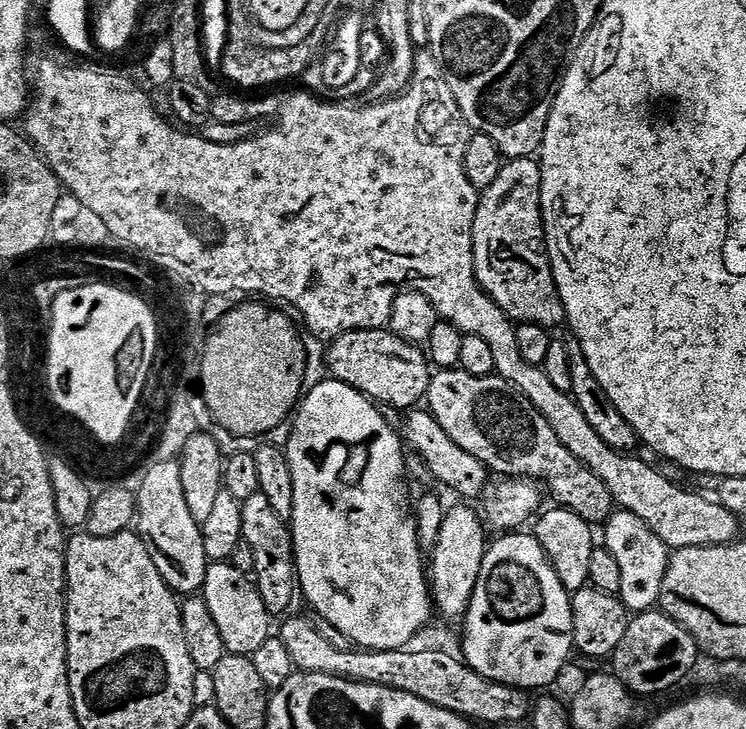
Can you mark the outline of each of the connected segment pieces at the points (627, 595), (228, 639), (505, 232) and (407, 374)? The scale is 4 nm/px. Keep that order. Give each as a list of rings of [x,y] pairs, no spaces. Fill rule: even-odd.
[[[623,510],[613,511],[608,523],[603,525],[602,532],[603,547],[608,548],[610,554],[614,554],[622,574],[620,601],[632,614],[653,611],[660,602],[662,578],[666,578],[670,550],[662,542],[662,538],[658,538],[658,534],[654,534],[654,530],[650,530],[650,526],[646,526],[646,522],[638,518],[638,514],[630,514]]]
[[[227,562],[209,563],[202,595],[206,606],[210,606],[210,615],[222,633],[225,653],[233,656],[252,656],[254,650],[258,650],[258,646],[268,640],[270,614],[249,573],[234,570],[234,566]]]
[[[523,156],[508,160],[502,166],[498,178],[489,188],[480,193],[480,201],[474,214],[472,231],[474,270],[476,280],[484,293],[503,310],[516,324],[533,324],[556,330],[565,323],[562,298],[558,294],[556,279],[552,273],[552,259],[548,257],[548,239],[544,236],[542,214],[542,170],[539,159]]]
[[[371,328],[370,330],[358,330],[357,332],[347,332],[331,341],[328,348],[328,368],[331,379],[342,382],[354,390],[363,392],[369,400],[377,405],[385,406],[389,404],[392,408],[404,408],[412,410],[416,404],[425,399],[428,394],[428,383],[431,382],[434,372],[430,367],[430,361],[423,347],[406,342],[398,338],[392,331],[382,328]]]

